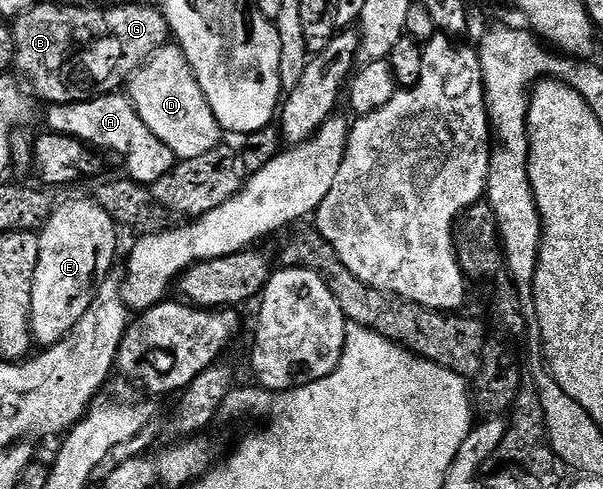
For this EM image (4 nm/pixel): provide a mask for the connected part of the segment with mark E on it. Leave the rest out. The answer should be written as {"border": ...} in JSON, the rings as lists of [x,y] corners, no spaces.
{"border":[[[86,197],[86,199],[70,199],[67,203],[59,202],[54,208],[52,217],[42,226],[42,230],[38,235],[39,239],[39,260],[36,264],[36,273],[34,284],[31,291],[31,311],[30,311],[30,333],[35,344],[39,343],[39,348],[45,349],[58,343],[61,339],[65,339],[70,334],[70,330],[74,328],[80,321],[80,317],[84,317],[84,313],[88,313],[88,309],[94,304],[94,295],[98,292],[99,283],[111,278],[112,271],[110,266],[114,263],[114,254],[118,251],[118,231],[114,219],[110,214],[102,208],[93,197]]]}

